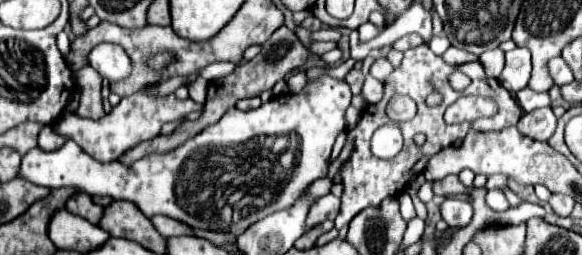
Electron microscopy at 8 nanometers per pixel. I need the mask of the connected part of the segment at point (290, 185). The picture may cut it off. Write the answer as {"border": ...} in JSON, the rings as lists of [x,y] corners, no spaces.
{"border":[[[322,74],[316,80],[308,80],[300,92],[276,96],[256,110],[242,112],[238,108],[230,108],[216,124],[202,130],[198,136],[190,138],[174,152],[146,156],[132,166],[124,166],[120,162],[100,164],[90,158],[74,140],[68,140],[62,148],[54,152],[44,152],[40,148],[30,150],[22,158],[20,176],[46,188],[74,186],[80,192],[88,192],[90,196],[128,200],[134,202],[148,218],[156,214],[166,214],[190,224],[192,228],[242,234],[262,216],[276,212],[276,208],[286,208],[294,204],[302,190],[310,186],[310,182],[326,176],[332,146],[338,134],[346,130],[346,110],[350,106],[350,98],[350,86],[344,80]]]}

